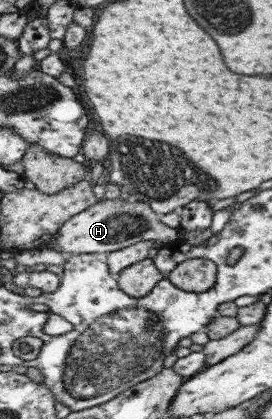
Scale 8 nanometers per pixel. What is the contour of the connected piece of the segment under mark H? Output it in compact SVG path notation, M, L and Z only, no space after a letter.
M117 199L95 200L95 203L84 212L71 216L53 234L45 248L55 252L73 252L73 254L108 254L121 250L141 240L155 240L169 243L182 239L179 229L173 229L159 221L146 203L126 202Z

